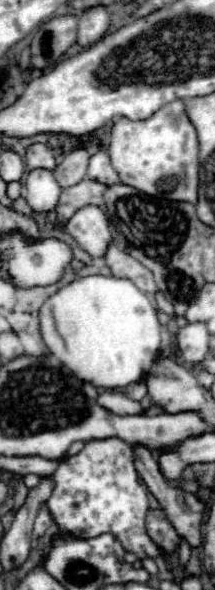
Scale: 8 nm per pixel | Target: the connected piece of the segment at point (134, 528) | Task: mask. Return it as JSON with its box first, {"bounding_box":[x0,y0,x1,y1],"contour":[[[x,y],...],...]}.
{"bounding_box":[47,439,167,559],"contour":[[[101,439],[85,443],[83,451],[65,457],[53,475],[53,493],[47,501],[51,519],[63,535],[89,539],[111,533],[125,551],[139,559],[167,557],[167,553],[147,535],[145,515],[149,511],[149,491],[139,479],[133,459],[133,447],[121,439]]]}

